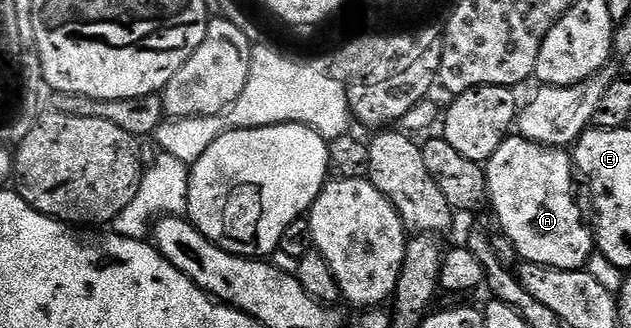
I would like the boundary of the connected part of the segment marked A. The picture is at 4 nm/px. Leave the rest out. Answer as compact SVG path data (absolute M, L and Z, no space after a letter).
M518 135L506 137L493 151L485 163L487 174L487 196L489 209L495 212L499 225L511 245L520 253L523 261L532 261L554 269L582 269L587 265L591 254L596 252L595 231L589 224L589 217L583 214L579 206L579 197L575 194L577 170L573 157L566 148L542 145Z

